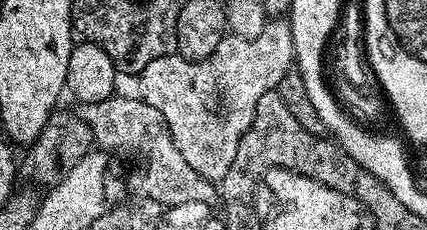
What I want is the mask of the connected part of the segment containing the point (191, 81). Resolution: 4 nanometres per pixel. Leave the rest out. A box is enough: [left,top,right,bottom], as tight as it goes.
[139,16,294,184]

